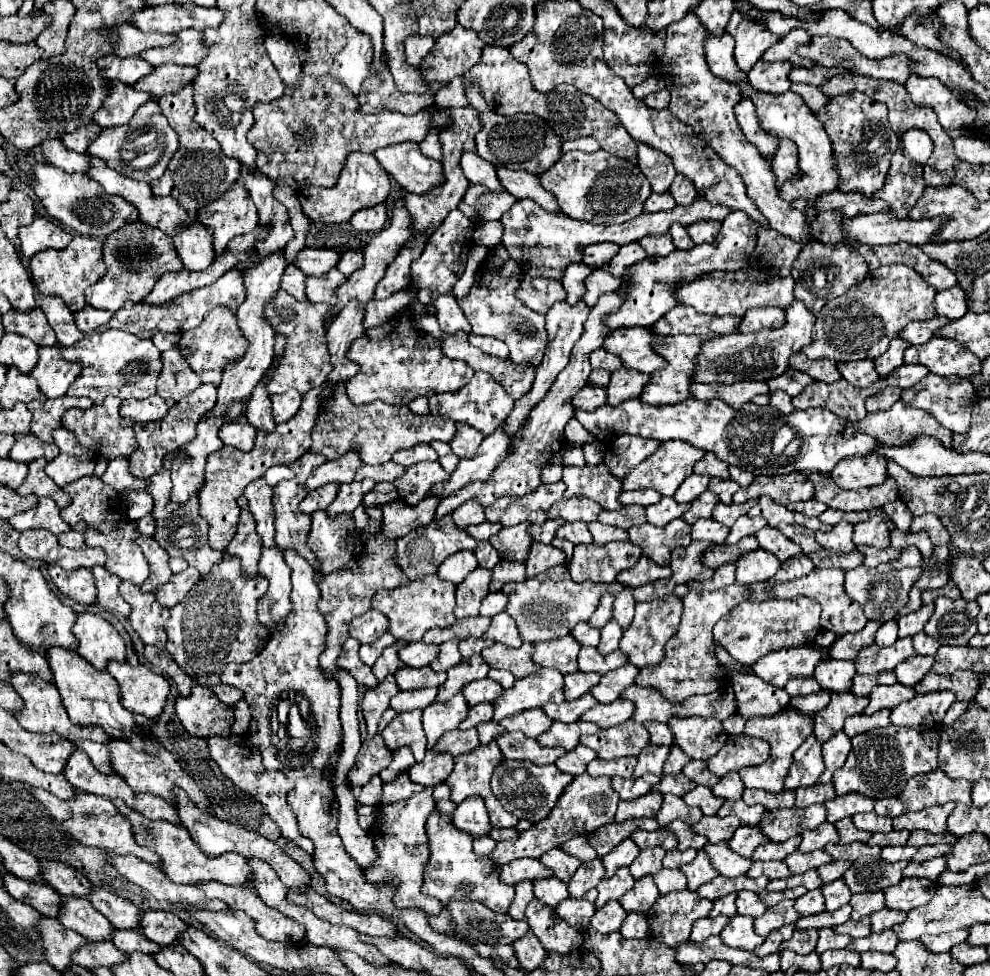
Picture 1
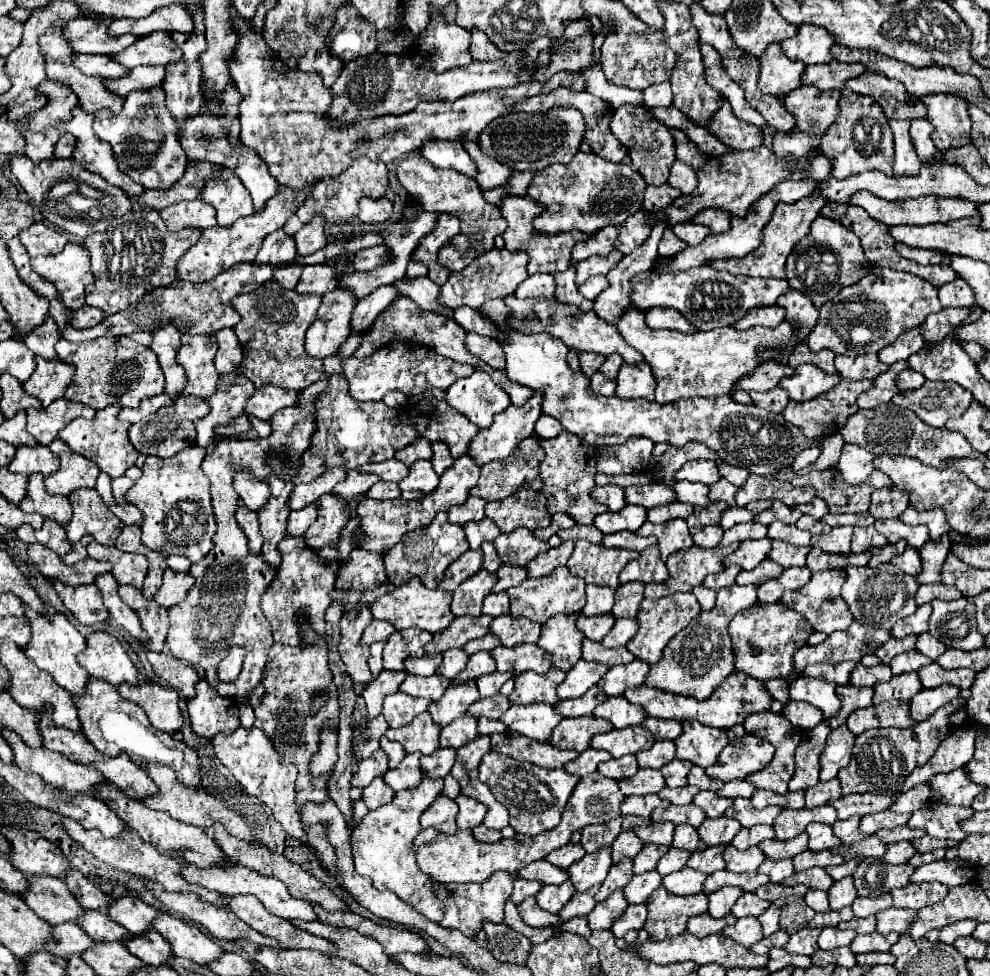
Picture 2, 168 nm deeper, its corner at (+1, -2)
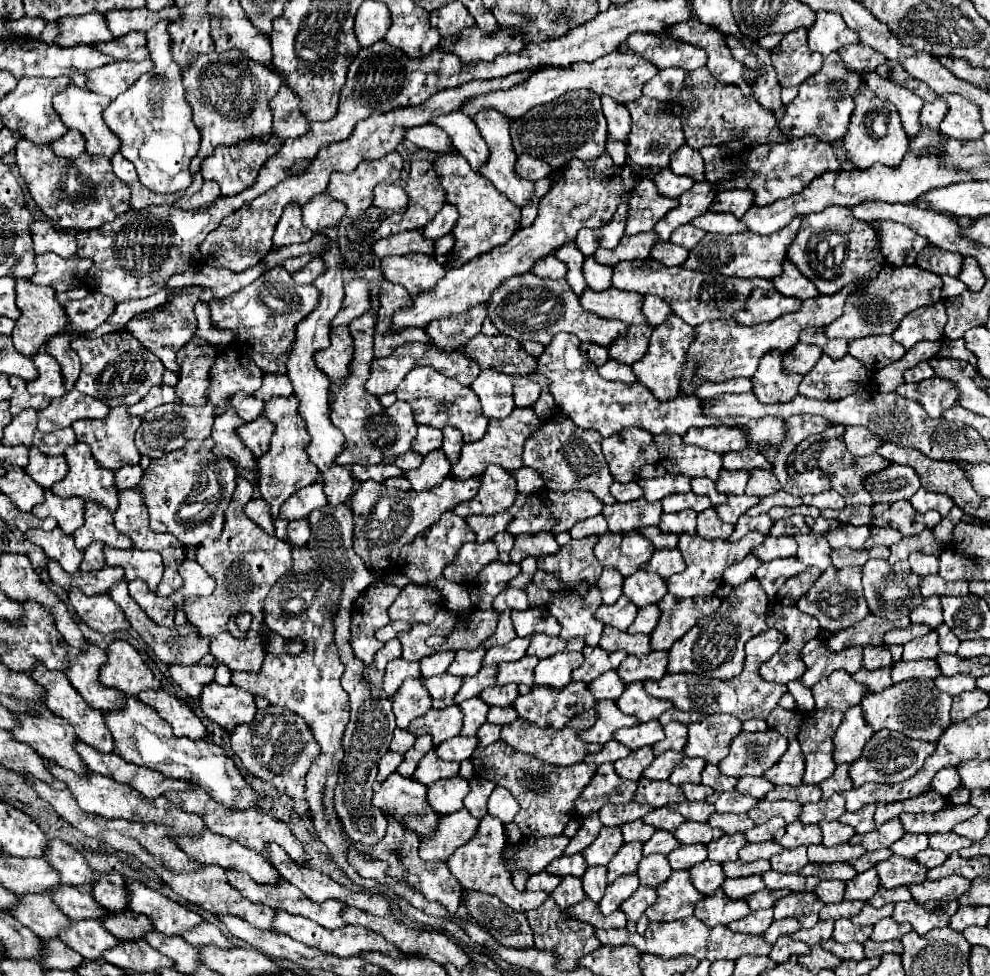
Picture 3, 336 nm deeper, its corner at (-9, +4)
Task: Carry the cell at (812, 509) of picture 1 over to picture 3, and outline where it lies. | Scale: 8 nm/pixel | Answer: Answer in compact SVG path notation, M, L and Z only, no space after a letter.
M829 489L825 493L819 493L819 495L805 495L803 503L805 505L813 505L819 511L823 511L823 509L843 509L845 507L843 497L833 489Z

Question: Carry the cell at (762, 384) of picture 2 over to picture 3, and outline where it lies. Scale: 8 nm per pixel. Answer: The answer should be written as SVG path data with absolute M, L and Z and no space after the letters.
M797 343L785 357L783 357L783 369L787 373L797 373L797 375L807 375L817 359L823 355L823 351L815 345L805 345Z

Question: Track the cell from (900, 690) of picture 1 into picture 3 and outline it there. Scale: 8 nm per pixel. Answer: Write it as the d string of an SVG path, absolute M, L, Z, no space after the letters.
M899 661L891 669L891 681L893 683L901 683L907 679L937 679L939 675L941 675L941 671L937 669L937 661Z

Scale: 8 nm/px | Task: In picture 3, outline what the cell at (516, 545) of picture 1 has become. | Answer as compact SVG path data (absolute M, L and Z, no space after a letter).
M535 533L535 535L517 535L515 537L515 545L511 549L511 561L519 563L521 559L533 555L533 557L541 557L541 555L553 555L557 553L559 545L553 537L553 533Z

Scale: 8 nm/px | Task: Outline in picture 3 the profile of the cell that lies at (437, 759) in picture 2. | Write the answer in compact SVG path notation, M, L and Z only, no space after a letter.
M451 737L449 741L443 741L441 745L435 747L435 753L439 759L443 761L465 761L465 759L471 759L473 751L477 747L477 737Z

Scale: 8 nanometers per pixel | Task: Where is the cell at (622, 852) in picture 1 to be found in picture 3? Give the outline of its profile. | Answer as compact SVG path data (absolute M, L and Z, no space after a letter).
M631 821L629 825L623 825L621 831L623 831L625 843L631 843L631 841L641 841L641 843L645 843L645 841L649 841L651 835L655 833L655 829L653 829L651 825L645 825L643 821Z

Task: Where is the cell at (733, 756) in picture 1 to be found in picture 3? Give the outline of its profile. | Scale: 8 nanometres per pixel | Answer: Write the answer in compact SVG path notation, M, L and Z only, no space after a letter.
M775 731L739 733L731 743L731 753L719 763L727 777L763 775L787 751L787 739Z

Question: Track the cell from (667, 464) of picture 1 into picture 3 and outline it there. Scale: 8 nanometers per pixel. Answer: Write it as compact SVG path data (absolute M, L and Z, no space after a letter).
M699 427L699 429L689 429L683 437L685 445L697 445L709 451L715 451L719 455L725 455L729 451L745 449L747 447L747 437L745 433L737 427Z

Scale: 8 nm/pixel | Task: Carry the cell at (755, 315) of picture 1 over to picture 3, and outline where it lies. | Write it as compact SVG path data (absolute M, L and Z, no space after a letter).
M757 289L757 293L753 293L753 297L749 299L749 305L737 313L737 317L733 317L739 323L745 325L757 325L757 323L765 323L765 321L775 321L777 317L785 315L785 313L793 313L801 307L799 299L793 297L785 297L779 291L771 289Z

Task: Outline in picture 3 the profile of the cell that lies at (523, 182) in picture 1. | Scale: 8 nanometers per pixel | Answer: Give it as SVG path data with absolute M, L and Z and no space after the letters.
M457 111L457 113L441 115L433 119L433 123L453 139L453 145L459 149L459 153L469 161L473 171L479 173L481 167L487 163L491 151L483 135L479 133L475 121L465 117L461 111Z

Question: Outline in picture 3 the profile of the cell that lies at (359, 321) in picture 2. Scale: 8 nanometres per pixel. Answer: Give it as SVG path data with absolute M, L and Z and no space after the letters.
M367 311L363 313L361 317L357 317L351 325L349 325L349 331L351 331L351 337L353 337L353 359L349 363L349 375L341 381L341 385L333 385L331 393L329 393L329 407L331 407L331 423L343 431L345 435L345 449L343 453L339 453L335 457L337 465L343 465L343 467L351 467L355 463L359 465L377 465L377 463L383 463L385 459L389 457L397 457L405 451L411 449L411 441L417 433L417 423L413 421L413 413L411 413L411 407L409 403L405 401L395 401L395 405L391 407L383 407L379 403L377 397L373 397L371 393L365 391L365 369L369 369L369 361L373 359L373 335L375 335L375 323L377 323L377 315L373 311Z

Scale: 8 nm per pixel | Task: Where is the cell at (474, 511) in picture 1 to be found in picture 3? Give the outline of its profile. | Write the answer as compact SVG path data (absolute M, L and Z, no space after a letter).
M489 465L483 475L481 475L481 489L479 493L461 505L453 509L459 517L469 517L469 515L493 515L509 509L513 505L517 489L515 489L515 479L511 473L497 465Z

